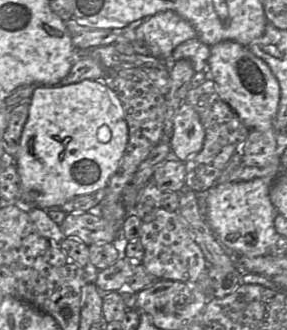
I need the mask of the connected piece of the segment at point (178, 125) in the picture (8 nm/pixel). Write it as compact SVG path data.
M183 103L173 120L171 151L186 162L201 151L204 139L205 131L198 113L190 104Z

